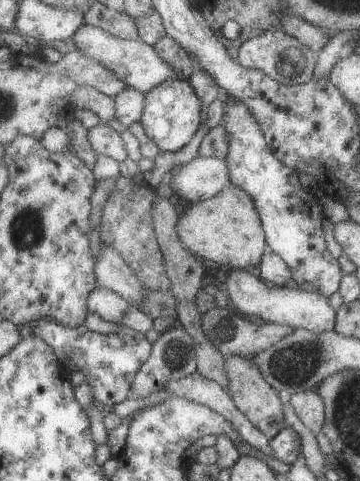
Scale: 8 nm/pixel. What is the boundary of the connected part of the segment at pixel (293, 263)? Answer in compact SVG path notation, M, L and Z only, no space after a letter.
M231 96L227 97L222 111L224 118L220 124L223 125L223 129L227 133L227 155L224 161L227 163L227 169L229 169L229 182L245 191L253 199L253 205L255 205L255 210L262 224L268 251L275 253L287 265L289 275L299 290L319 293L324 297L336 293L342 276L337 258L332 257L326 249L323 229L321 228L321 217L324 216L321 197L316 191L303 188L298 181L299 173L285 168L285 165L277 161L271 153L271 149L267 147L257 121L253 121L253 117L249 115L249 109L245 109L245 105L241 101L237 101Z

